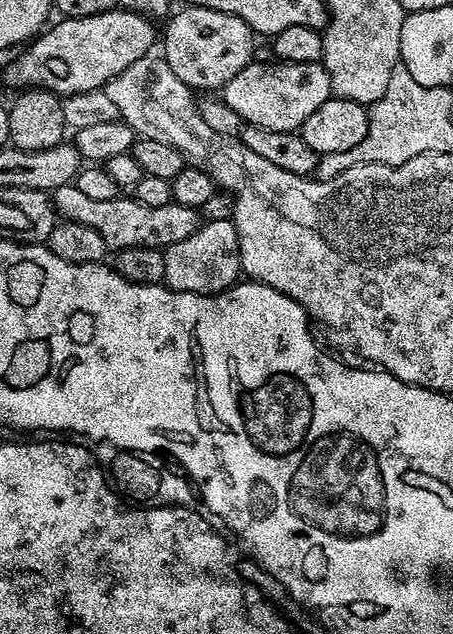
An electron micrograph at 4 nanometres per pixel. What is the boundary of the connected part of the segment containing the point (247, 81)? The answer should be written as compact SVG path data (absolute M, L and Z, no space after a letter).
M321 62L250 64L236 73L222 89L222 98L230 113L238 115L245 124L270 132L297 132L326 101L331 98L331 78Z

